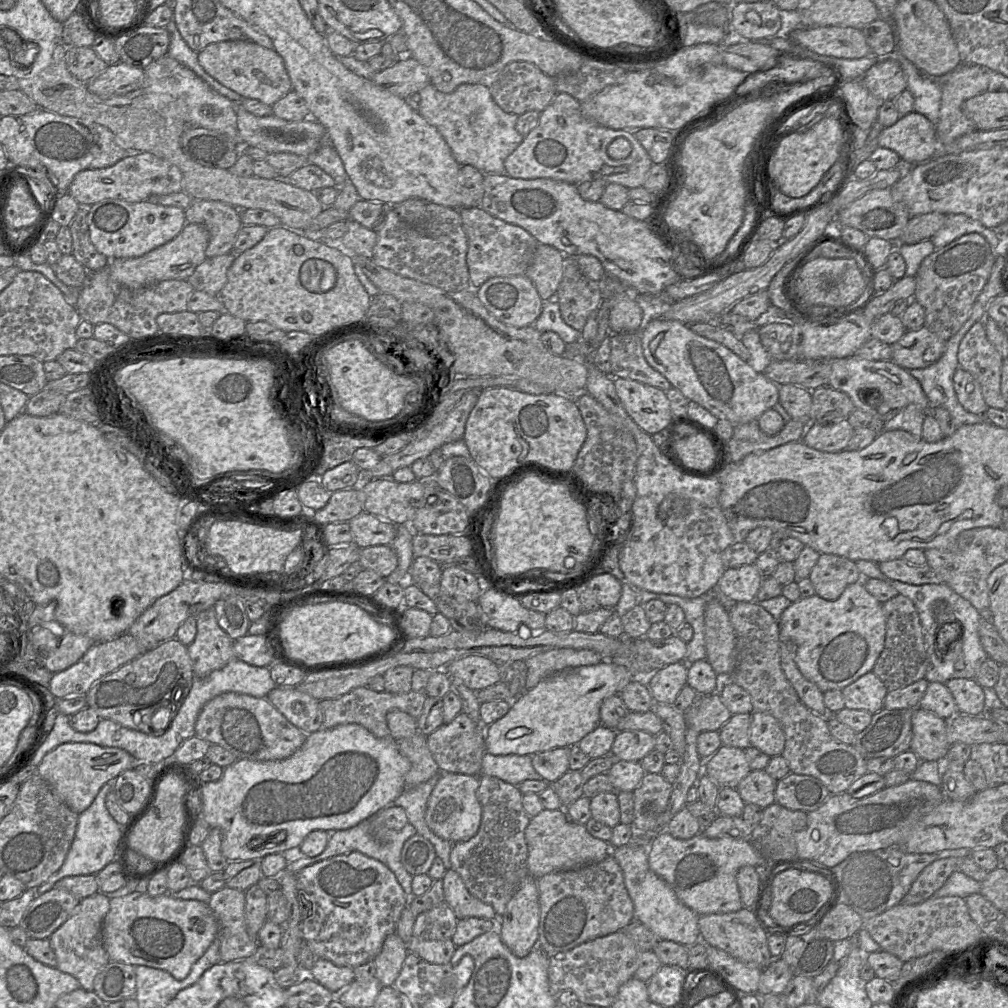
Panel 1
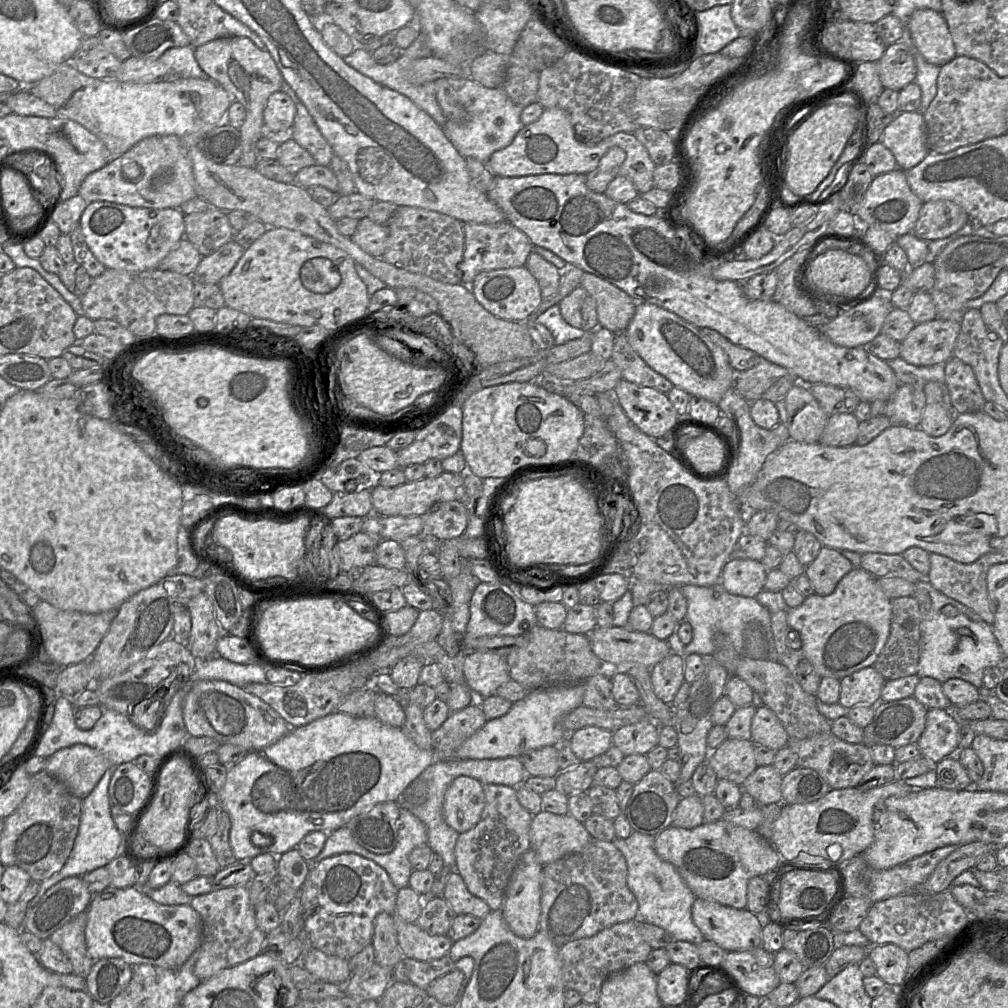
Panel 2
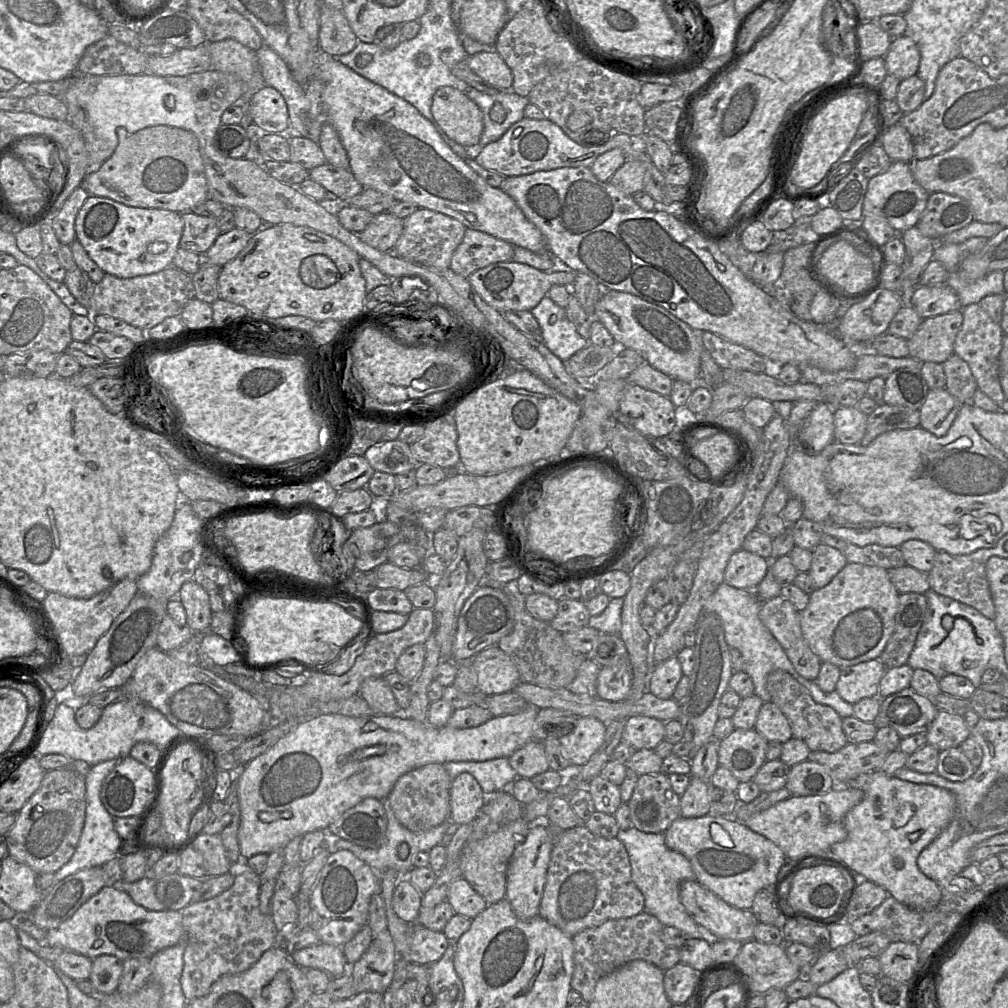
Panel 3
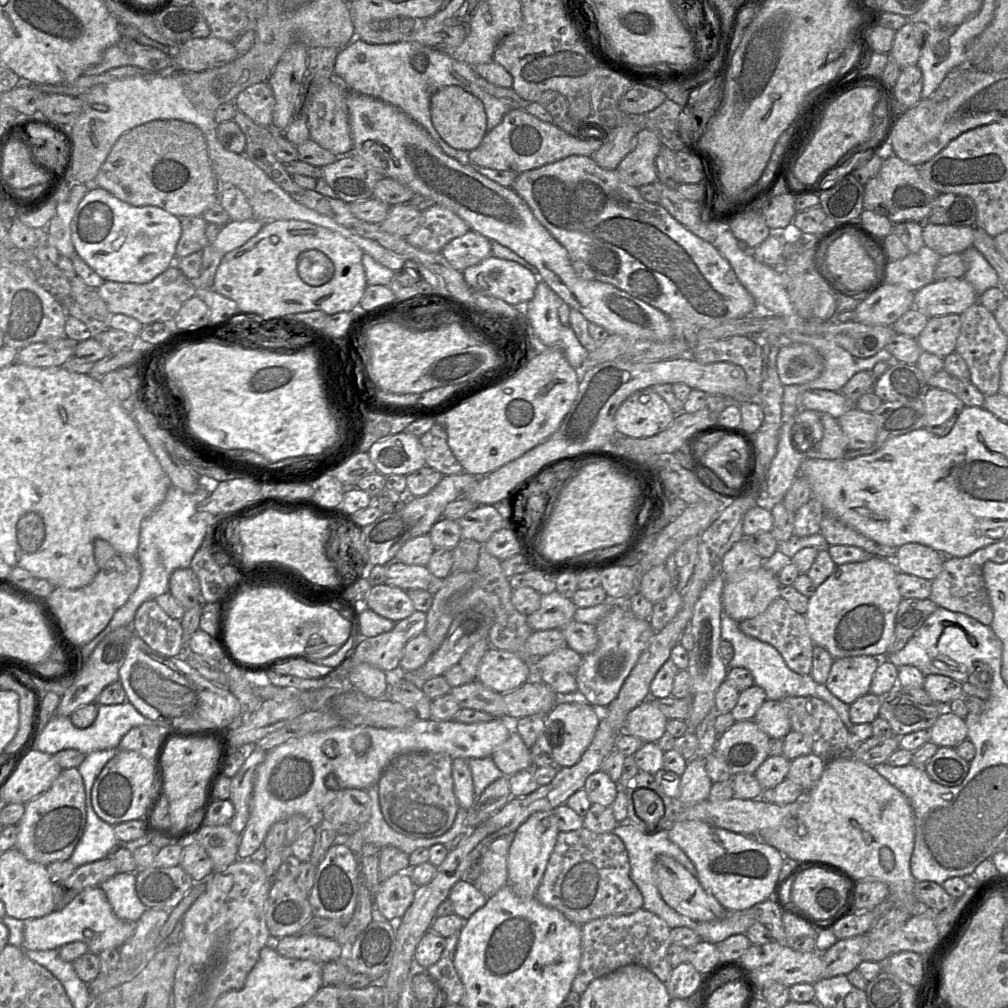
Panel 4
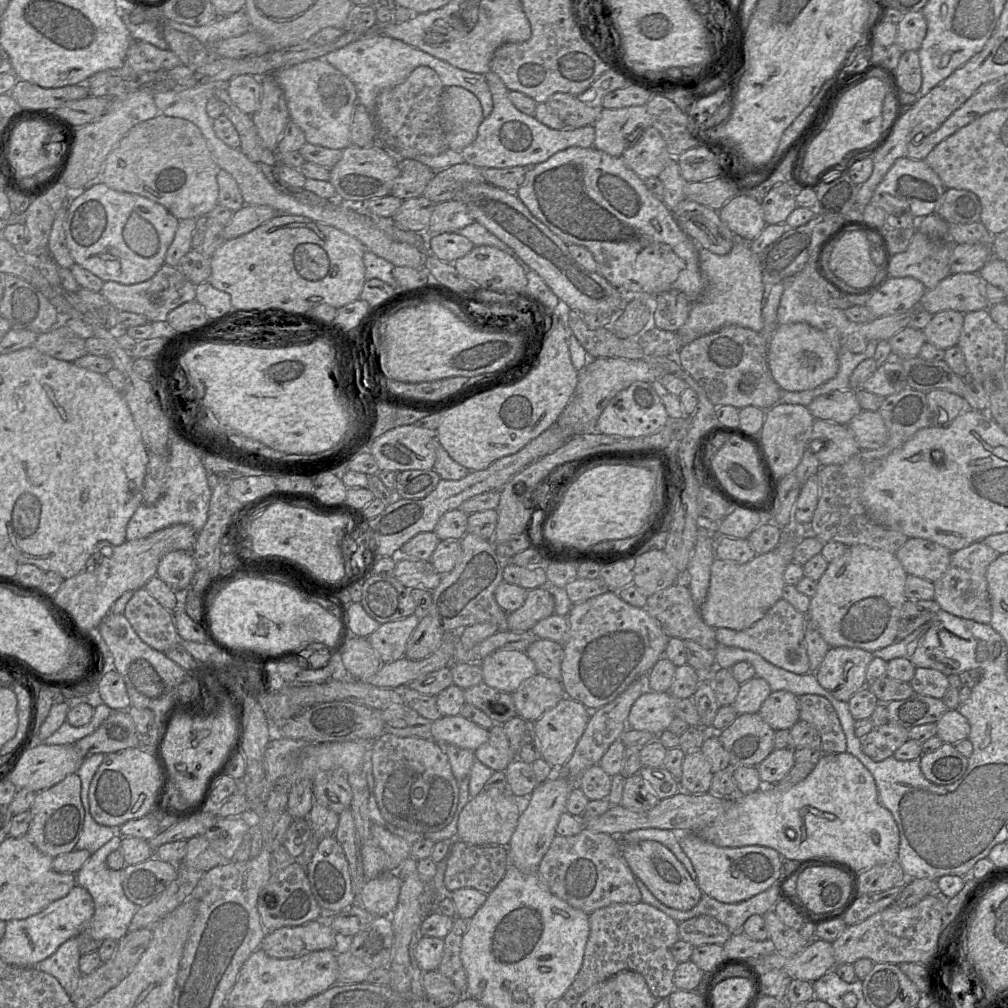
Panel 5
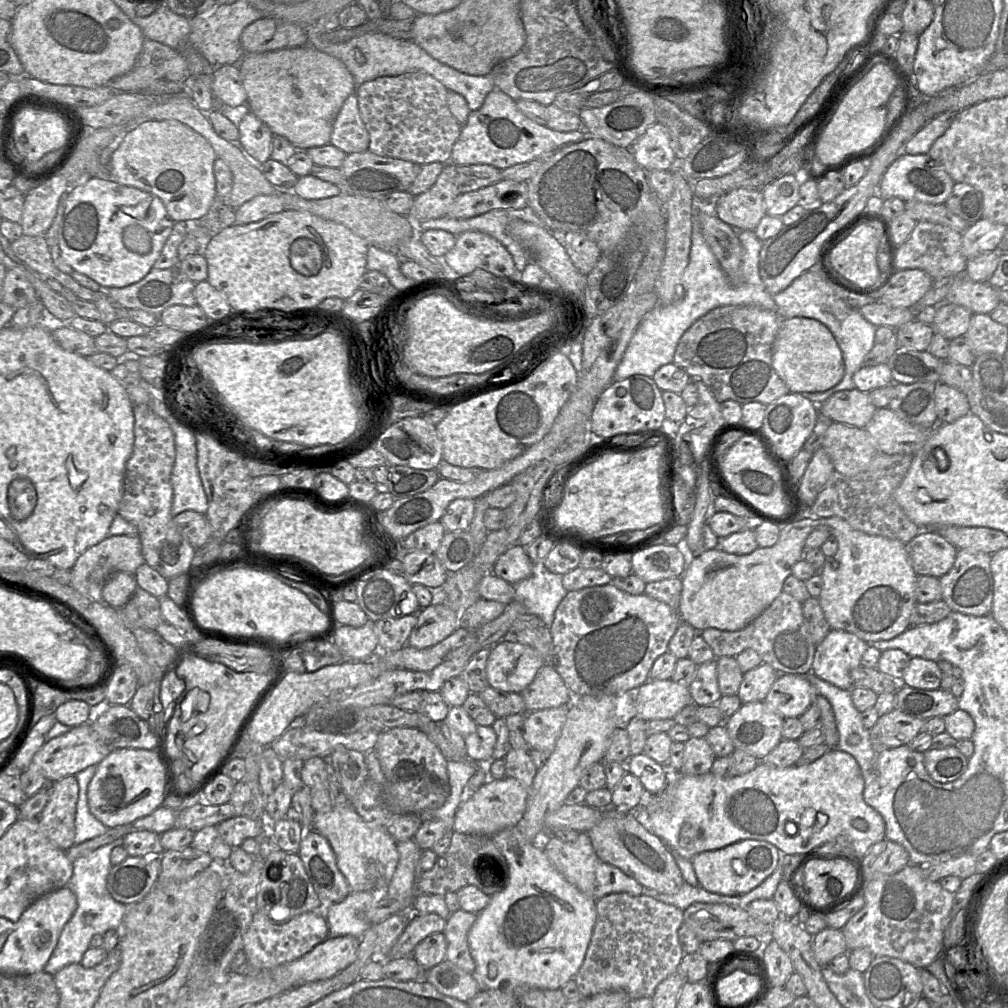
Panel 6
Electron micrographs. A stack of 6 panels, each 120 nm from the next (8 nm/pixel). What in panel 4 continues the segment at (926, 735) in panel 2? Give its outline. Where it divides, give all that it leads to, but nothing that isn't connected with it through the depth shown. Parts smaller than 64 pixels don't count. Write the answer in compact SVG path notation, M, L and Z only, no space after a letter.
M947 708L942 709L934 725L928 730L929 741L938 747L955 748L967 739L967 725L962 719Z

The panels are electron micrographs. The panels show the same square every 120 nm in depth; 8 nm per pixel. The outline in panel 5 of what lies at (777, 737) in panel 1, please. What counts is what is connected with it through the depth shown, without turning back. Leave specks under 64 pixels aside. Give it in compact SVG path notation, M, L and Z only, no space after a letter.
M785 690L772 691L758 713L775 731L791 729L800 720L798 697Z

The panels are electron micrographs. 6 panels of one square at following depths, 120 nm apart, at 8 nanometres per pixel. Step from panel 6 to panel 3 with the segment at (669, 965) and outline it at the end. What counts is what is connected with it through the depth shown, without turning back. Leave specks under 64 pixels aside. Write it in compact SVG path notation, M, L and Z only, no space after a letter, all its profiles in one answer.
M643 911L638 915L608 920L585 929L572 937L574 944L574 972L571 988L589 1004L594 995L596 983L604 976L633 960L644 960L659 967L667 946L662 941L663 926L660 921Z

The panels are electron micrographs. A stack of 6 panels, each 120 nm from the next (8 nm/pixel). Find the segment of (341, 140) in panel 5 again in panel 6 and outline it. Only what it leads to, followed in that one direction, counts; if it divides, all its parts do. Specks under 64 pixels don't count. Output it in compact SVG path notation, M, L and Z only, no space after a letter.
M309 45L295 48L285 48L263 53L245 53L243 57L238 61L238 63L233 65L238 65L238 69L241 73L243 87L247 94L245 111L253 113L257 118L259 118L271 129L274 136L285 137L294 146L296 146L298 150L330 144L333 122L345 100L348 98L349 95L355 93L355 90L357 88L352 74L339 59L330 56L324 52L321 52Z

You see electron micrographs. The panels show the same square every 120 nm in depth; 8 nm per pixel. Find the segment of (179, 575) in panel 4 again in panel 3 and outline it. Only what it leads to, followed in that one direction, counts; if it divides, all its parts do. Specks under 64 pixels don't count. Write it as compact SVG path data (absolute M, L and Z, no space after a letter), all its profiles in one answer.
M195 581L185 582L177 598L186 612L186 624L195 633L203 635L209 631L212 611L208 593Z

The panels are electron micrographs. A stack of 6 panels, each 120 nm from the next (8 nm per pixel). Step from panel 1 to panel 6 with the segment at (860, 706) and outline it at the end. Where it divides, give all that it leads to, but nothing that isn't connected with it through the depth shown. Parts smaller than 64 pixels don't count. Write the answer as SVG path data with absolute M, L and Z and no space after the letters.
M831 629L816 646L812 673L839 688L851 690L851 672L861 665L868 646L850 632Z

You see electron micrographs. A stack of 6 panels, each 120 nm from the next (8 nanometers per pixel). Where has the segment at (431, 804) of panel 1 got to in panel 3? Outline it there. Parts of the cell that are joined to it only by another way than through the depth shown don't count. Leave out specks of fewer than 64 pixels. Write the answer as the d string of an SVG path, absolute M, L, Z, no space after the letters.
M459 774L450 786L449 820L452 825L455 827L473 822L485 804L486 797L472 775Z

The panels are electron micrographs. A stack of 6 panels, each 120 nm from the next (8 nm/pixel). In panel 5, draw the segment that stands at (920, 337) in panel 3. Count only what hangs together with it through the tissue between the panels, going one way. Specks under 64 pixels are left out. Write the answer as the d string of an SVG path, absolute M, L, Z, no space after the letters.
M954 310L934 314L923 329L926 342L943 350L957 345L963 322L964 314Z

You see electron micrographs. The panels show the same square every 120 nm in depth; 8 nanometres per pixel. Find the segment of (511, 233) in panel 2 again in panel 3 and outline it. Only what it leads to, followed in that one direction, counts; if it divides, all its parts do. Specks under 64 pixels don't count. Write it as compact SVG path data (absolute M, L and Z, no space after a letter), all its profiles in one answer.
M467 228L462 242L454 251L450 268L457 274L468 278L474 271L498 262L512 261L514 246L502 239L482 231Z

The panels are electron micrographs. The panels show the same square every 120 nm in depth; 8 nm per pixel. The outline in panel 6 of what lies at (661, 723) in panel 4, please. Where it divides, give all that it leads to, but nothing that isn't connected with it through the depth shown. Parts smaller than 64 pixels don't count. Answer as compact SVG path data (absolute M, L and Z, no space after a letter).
M672 679L652 680L633 694L636 716L645 721L673 719L685 706L693 703L689 687Z

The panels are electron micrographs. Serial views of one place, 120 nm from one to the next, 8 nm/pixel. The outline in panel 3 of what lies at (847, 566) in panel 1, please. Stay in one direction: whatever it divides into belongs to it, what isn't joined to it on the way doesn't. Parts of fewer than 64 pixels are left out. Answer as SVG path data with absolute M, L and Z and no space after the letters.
M819 544L813 550L808 571L816 589L826 586L845 567L847 560L842 552L828 545Z

